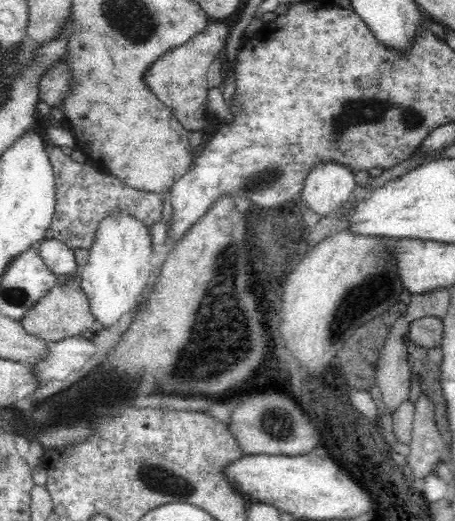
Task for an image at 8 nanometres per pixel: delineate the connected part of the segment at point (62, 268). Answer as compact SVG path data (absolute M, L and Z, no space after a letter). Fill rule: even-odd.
M44 239L36 246L38 254L46 267L57 277L74 277L79 275L80 268L76 265L73 249L56 239Z

